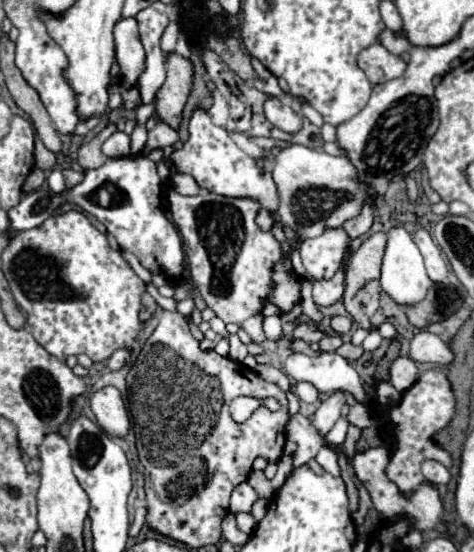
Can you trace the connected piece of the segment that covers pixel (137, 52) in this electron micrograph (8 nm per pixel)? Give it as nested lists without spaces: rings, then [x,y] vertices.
[[[121,17],[117,21],[115,45],[117,45],[117,61],[121,67],[121,79],[123,79],[119,83],[119,93],[123,95],[123,107],[133,109],[141,103],[137,91],[137,79],[145,67],[145,51],[139,41],[135,17]]]

